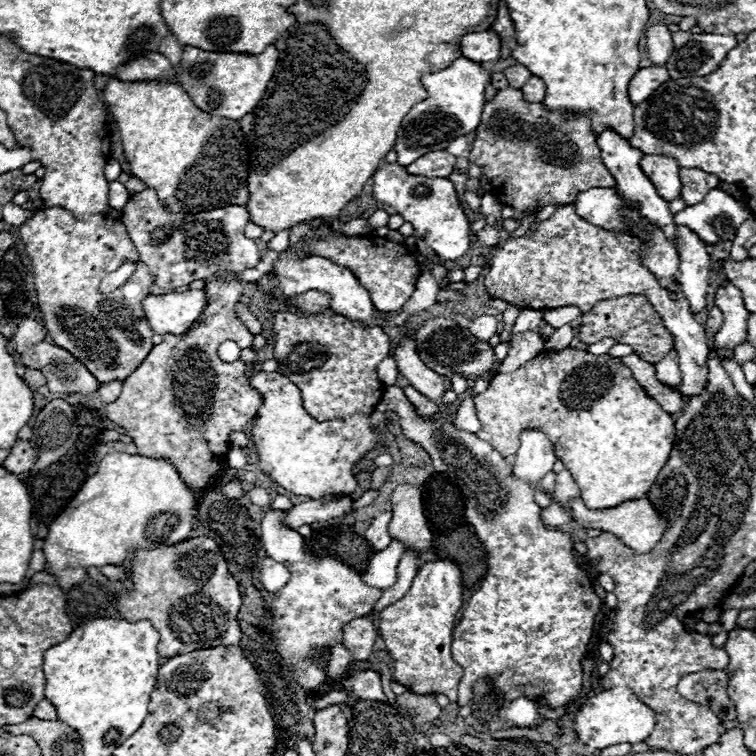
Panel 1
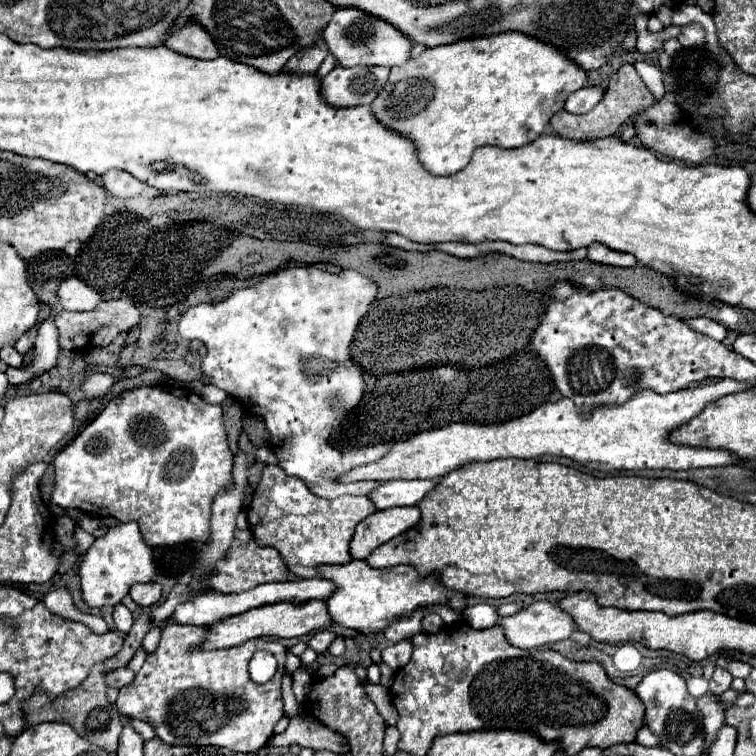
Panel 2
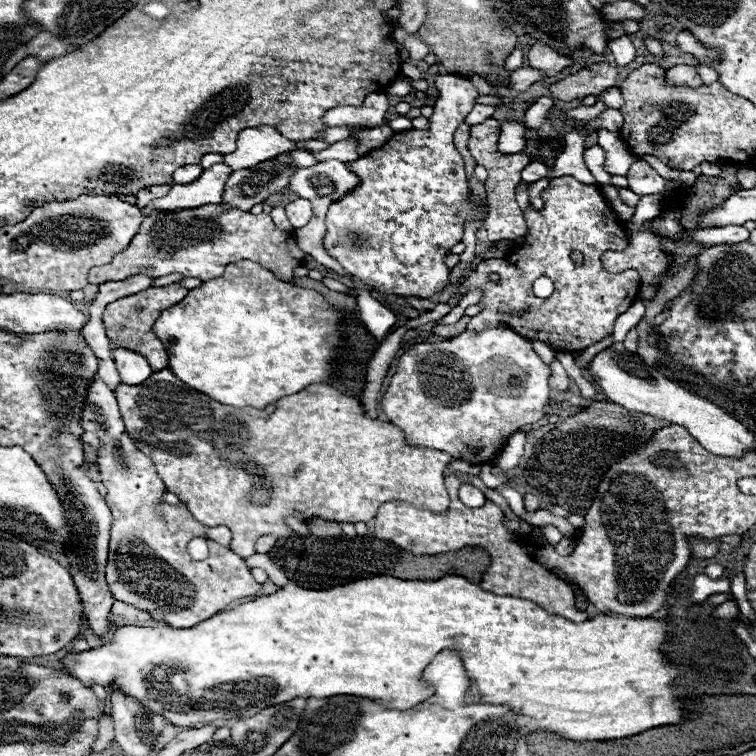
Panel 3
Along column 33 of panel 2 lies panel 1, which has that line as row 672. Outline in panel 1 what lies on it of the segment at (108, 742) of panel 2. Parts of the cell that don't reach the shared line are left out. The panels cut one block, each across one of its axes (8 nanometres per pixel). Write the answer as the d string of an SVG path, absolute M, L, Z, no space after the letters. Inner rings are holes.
M720 670L694 672L684 676L678 684L678 692L684 698L708 706L722 720L734 720L736 708L728 698L726 688L728 688L728 676L726 672L720 672Z

